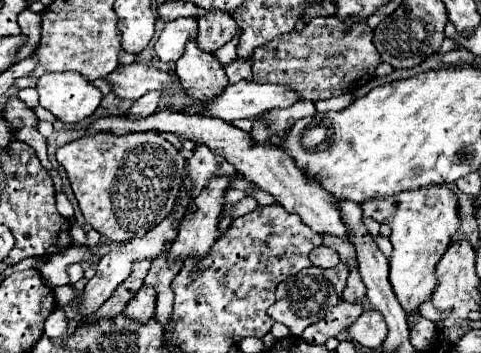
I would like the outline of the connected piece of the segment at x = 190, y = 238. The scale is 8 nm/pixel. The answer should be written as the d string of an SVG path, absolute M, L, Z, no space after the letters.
M213 177L213 181L209 181L209 185L205 185L205 189L193 199L193 213L189 213L189 217L185 217L181 221L179 233L177 233L177 241L173 241L171 249L169 249L169 263L173 263L175 259L187 259L187 257L201 257L207 255L211 245L217 241L219 233L219 221L221 221L221 211L223 211L223 199L225 193L231 189L229 185L229 177Z

